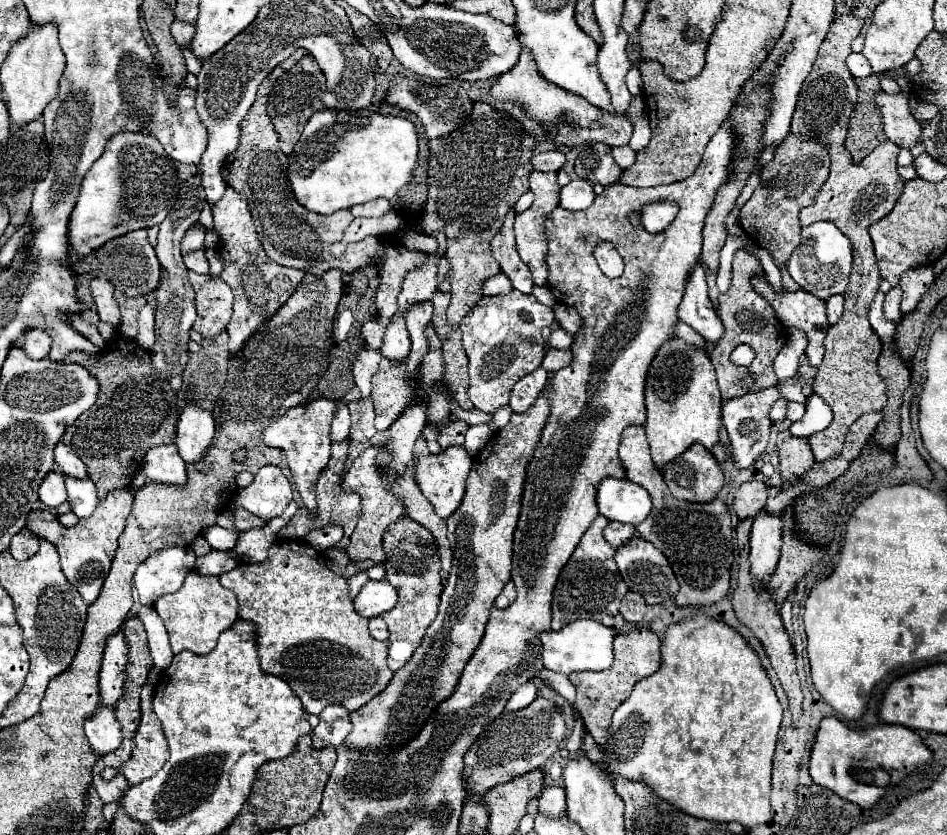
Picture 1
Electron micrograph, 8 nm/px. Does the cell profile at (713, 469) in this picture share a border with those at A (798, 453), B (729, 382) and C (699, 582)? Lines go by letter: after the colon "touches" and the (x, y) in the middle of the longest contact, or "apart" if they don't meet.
A: apart
B: apart
C: touches (678, 497)

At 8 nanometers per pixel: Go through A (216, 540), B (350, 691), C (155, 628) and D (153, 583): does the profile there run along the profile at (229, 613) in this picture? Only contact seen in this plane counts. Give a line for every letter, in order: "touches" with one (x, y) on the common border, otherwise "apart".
A: apart
B: touches (233, 591)
C: touches (165, 629)
D: touches (176, 589)

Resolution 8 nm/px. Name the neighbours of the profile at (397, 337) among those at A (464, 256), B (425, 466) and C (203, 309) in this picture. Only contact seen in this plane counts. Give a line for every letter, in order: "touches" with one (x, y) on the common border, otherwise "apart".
A: apart
B: apart
C: apart

